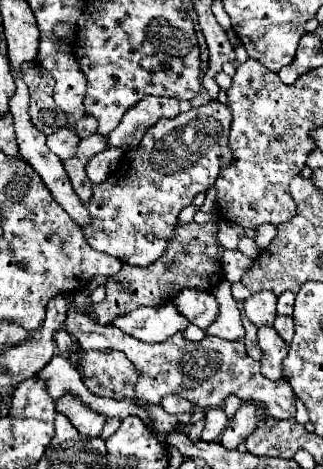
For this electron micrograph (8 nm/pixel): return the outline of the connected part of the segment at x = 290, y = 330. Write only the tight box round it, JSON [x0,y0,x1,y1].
[274,315,294,343]

